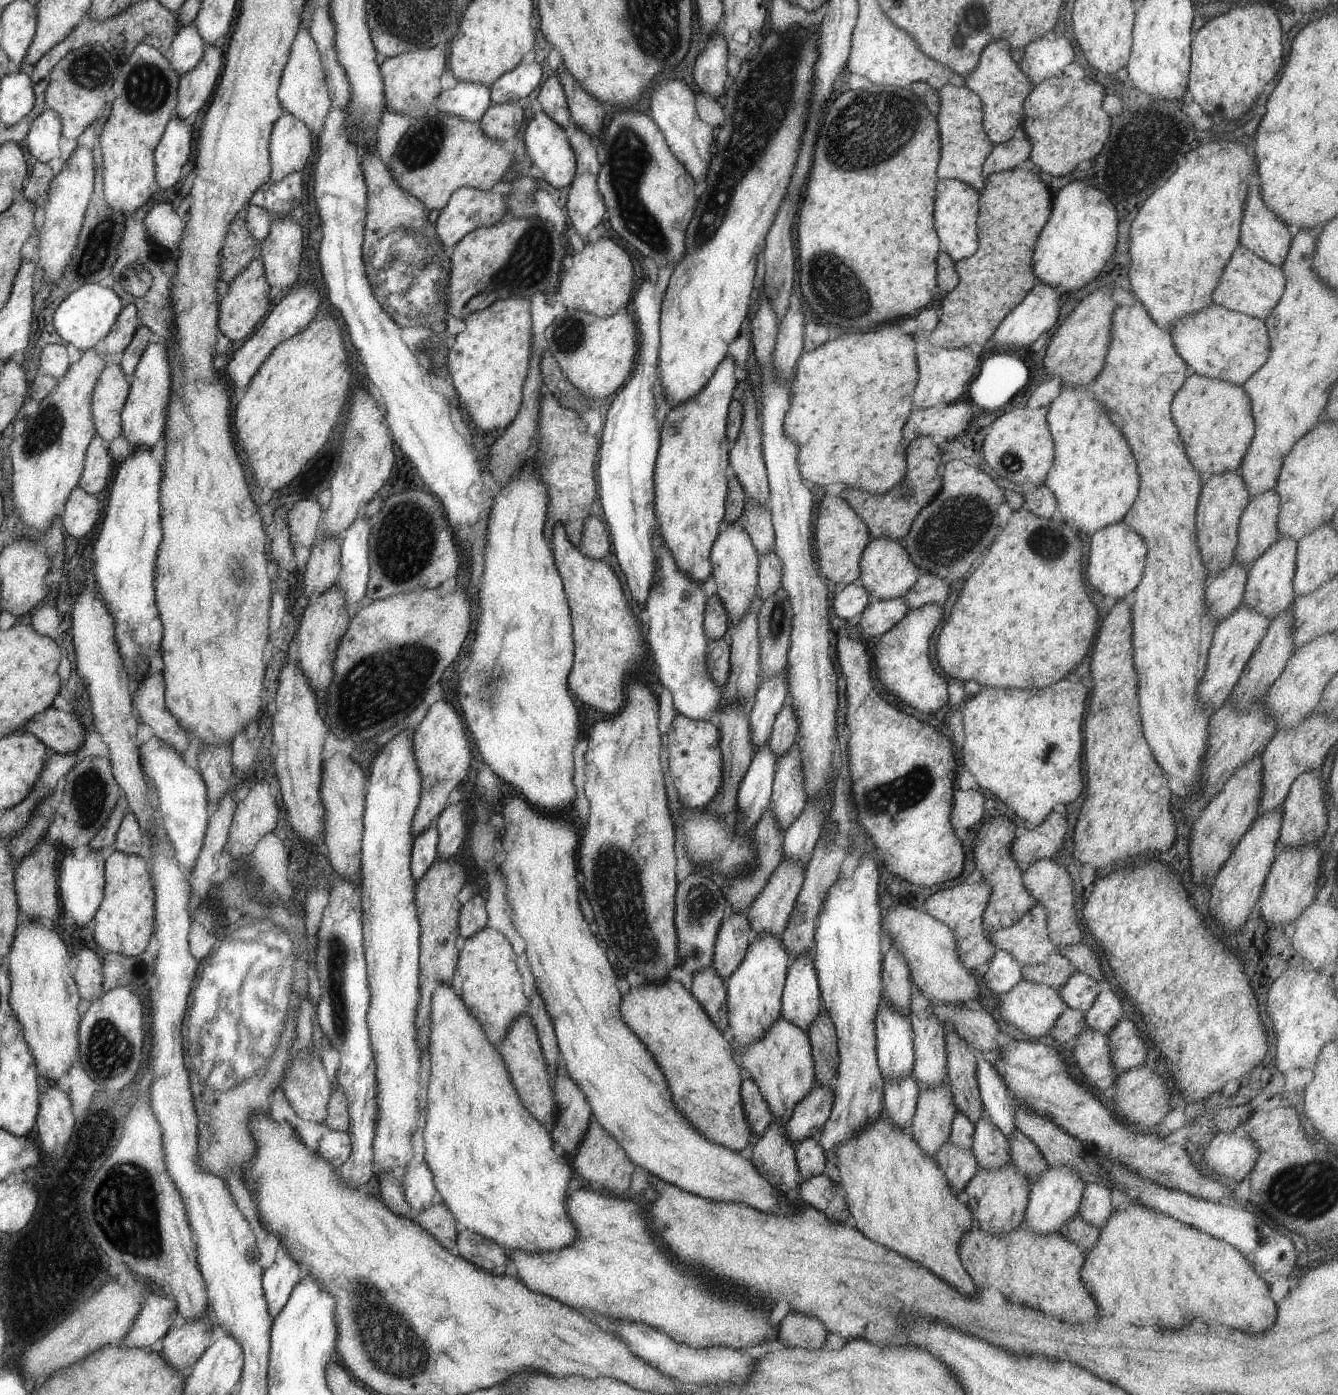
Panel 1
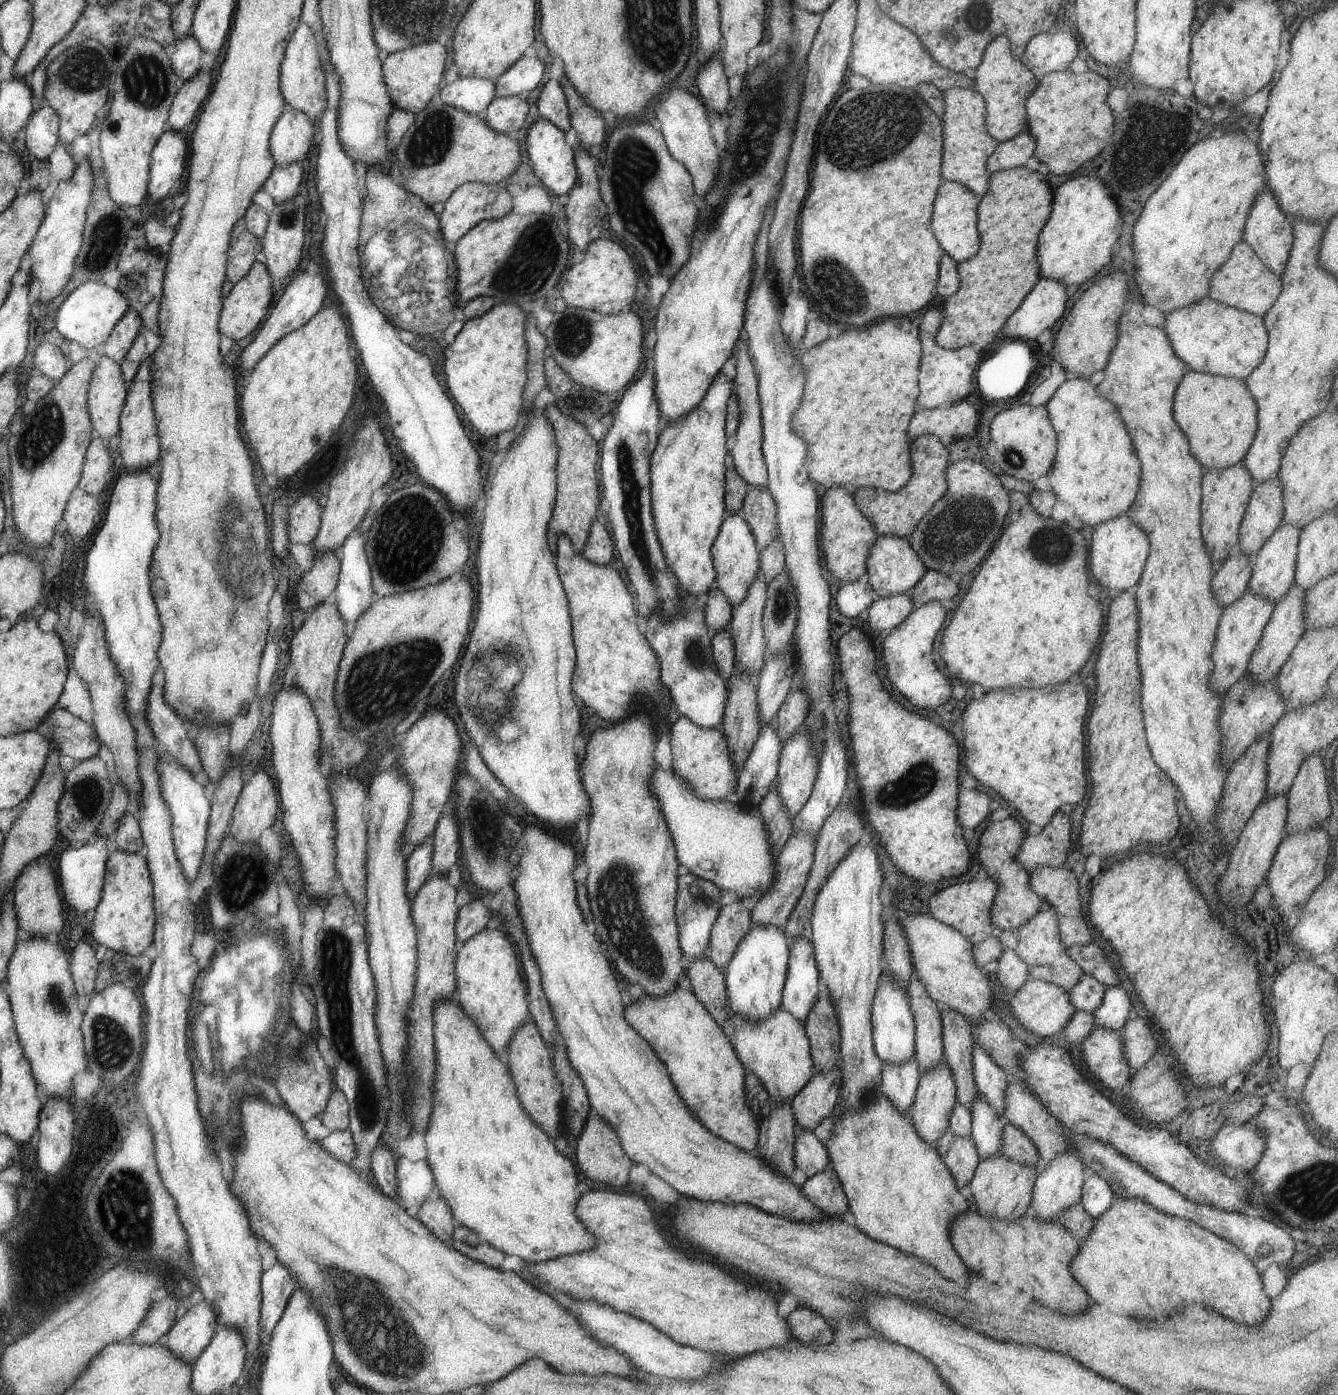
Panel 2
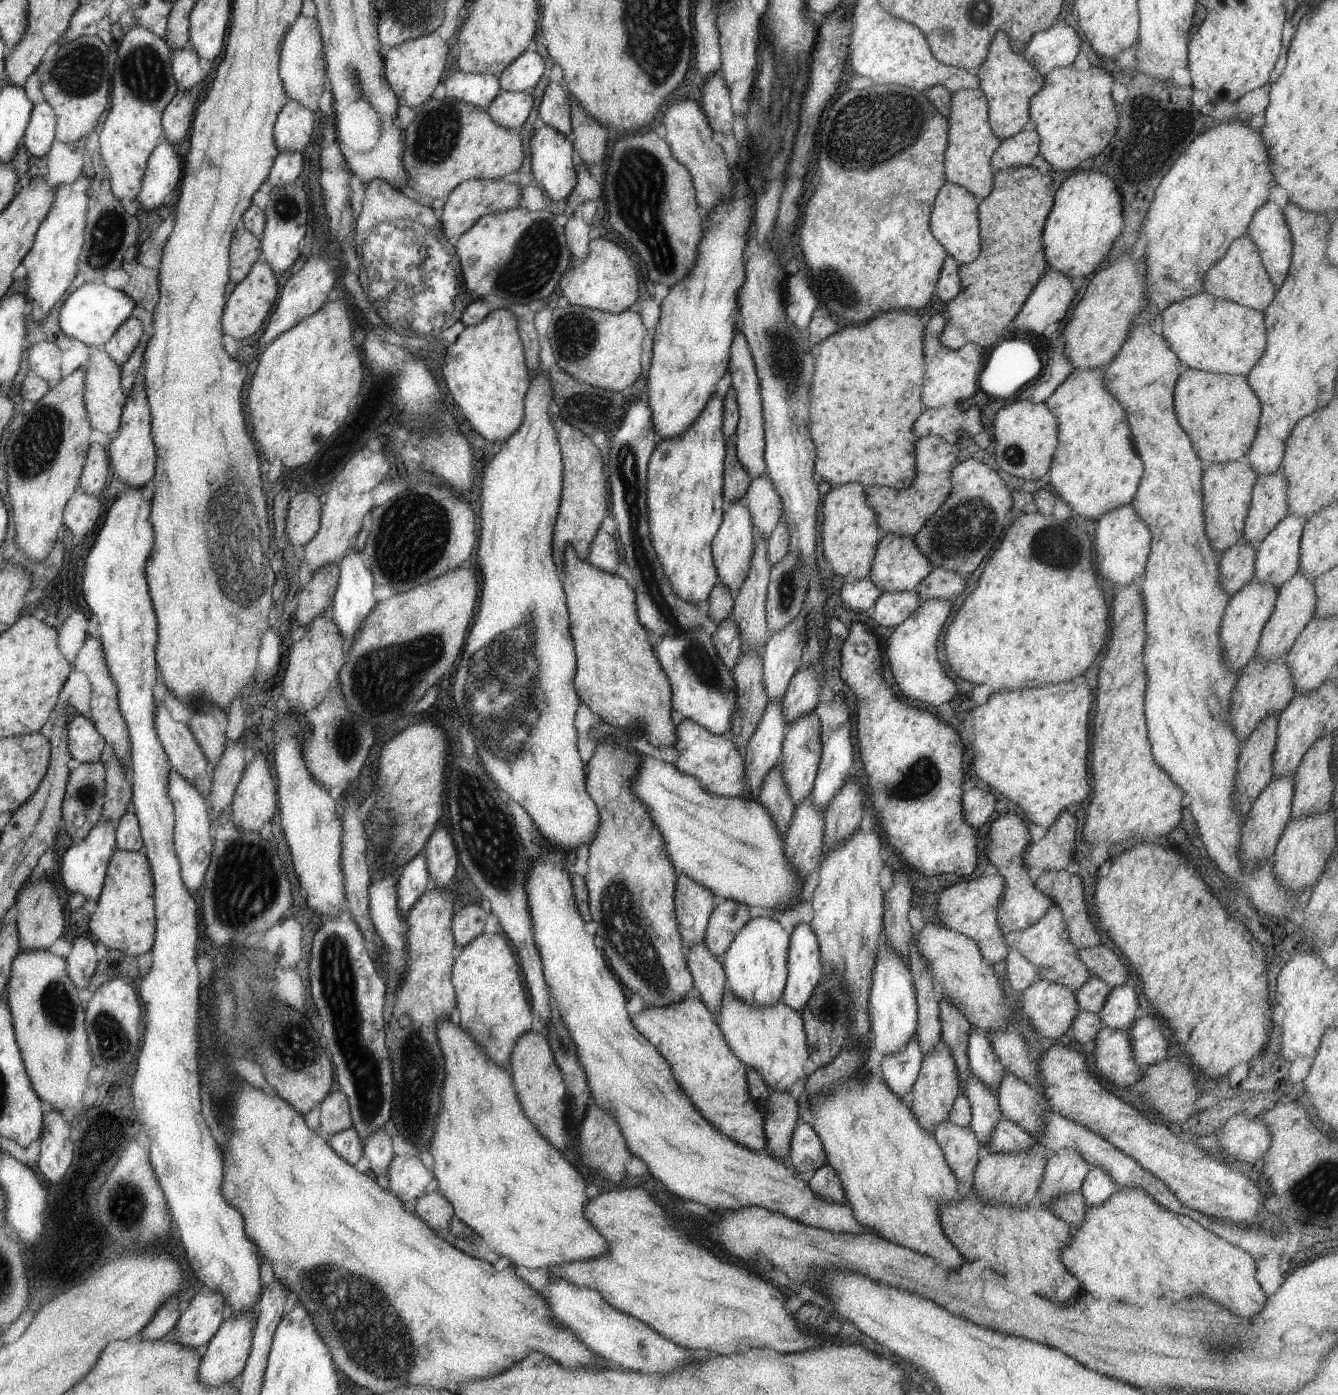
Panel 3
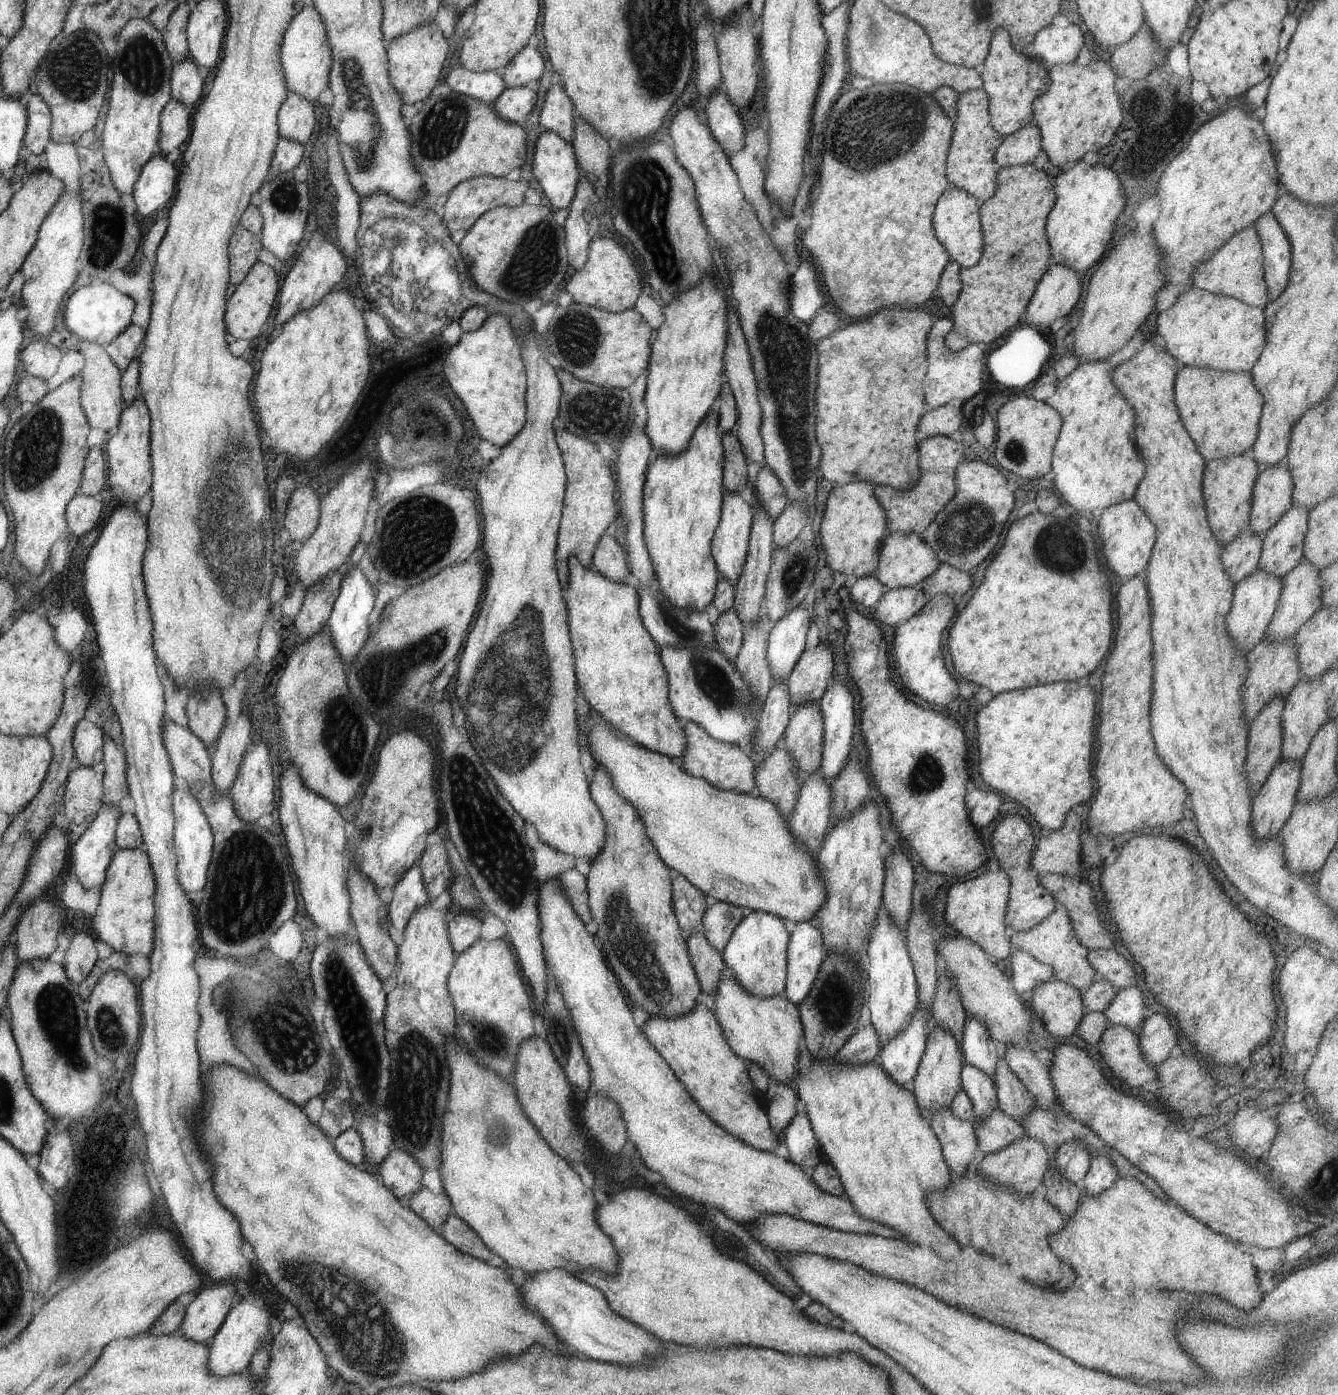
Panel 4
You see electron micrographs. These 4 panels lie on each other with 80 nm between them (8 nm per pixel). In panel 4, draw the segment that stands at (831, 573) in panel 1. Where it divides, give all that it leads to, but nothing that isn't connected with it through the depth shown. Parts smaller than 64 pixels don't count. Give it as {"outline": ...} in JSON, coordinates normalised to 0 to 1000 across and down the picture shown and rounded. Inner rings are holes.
{"outline":[[[649,346],[624,348],[620,353],[616,371],[611,381],[612,391],[618,394],[617,403],[623,410],[649,414],[655,409],[659,388],[665,383],[662,368],[653,356]]]}

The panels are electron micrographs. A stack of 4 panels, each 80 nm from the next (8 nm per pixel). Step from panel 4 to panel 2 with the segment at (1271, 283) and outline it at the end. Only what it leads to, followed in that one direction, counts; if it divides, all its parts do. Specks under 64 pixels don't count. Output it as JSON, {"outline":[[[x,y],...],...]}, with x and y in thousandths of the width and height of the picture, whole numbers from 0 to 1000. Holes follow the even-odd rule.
{"outline":[[[942,137],[937,143],[933,158],[929,165],[929,173],[937,178],[940,185],[951,194],[958,198],[966,176],[966,160],[969,158],[961,153],[954,145],[952,140],[948,137]]]}

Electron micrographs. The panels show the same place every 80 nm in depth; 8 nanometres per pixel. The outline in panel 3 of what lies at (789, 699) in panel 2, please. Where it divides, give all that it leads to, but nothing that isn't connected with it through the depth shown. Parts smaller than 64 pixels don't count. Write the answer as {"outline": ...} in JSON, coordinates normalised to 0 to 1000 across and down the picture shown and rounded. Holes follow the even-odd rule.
{"outline":[[[608,475],[603,475],[601,480],[596,481],[590,490],[587,497],[584,500],[584,508],[587,518],[590,520],[598,514],[607,511],[611,505],[613,489],[610,486]]]}

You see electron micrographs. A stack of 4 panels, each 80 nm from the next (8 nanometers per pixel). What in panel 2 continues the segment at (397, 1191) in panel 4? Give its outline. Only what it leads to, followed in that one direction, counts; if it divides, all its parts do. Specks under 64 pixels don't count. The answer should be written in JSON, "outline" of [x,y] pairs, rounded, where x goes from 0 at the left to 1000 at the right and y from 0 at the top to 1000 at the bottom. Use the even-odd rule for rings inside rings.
{"outline":[[[302,829],[297,830],[296,834],[299,863],[306,872],[310,872],[324,853],[325,846],[321,835],[319,831],[307,832]]]}

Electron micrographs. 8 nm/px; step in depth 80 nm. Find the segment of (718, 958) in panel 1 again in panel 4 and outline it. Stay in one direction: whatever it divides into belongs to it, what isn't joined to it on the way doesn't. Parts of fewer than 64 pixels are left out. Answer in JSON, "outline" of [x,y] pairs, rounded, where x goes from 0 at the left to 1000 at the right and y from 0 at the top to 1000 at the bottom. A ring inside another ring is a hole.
{"outline":[[[531,645],[528,649],[525,662],[522,664],[531,677],[540,683],[546,675],[550,664],[556,659],[555,651],[539,646]]]}

